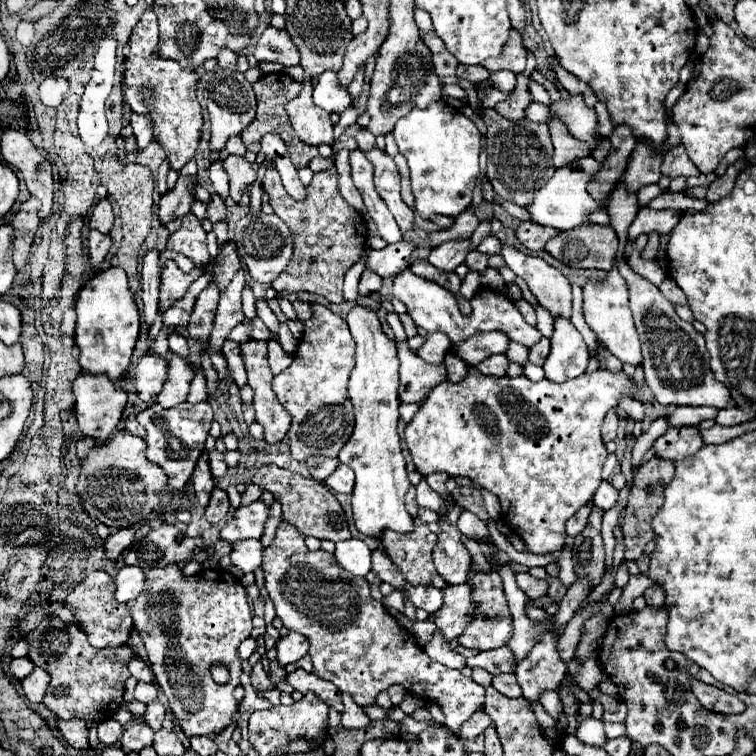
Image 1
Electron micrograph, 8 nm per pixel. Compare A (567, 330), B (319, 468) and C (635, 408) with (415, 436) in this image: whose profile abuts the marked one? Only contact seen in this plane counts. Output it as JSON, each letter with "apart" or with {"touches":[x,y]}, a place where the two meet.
{"A":{"touches":[567,379]},"B":"apart","C":{"touches":[625,396]}}

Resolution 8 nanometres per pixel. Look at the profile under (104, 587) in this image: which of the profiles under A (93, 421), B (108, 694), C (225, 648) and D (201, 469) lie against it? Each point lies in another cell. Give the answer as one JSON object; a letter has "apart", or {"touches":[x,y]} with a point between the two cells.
{"A":"apart","B":{"touches":[92,644]},"C":{"touches":[130,615]},"D":"apart"}

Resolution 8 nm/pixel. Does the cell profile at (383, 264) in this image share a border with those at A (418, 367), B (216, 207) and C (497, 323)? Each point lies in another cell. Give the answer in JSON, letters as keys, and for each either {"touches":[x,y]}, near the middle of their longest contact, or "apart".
{"A":"apart","B":"apart","C":{"touches":[401,271]}}

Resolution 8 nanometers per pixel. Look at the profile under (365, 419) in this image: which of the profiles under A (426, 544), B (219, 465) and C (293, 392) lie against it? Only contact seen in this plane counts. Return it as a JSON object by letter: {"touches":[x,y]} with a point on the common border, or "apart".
{"A":{"touches":[397,531]},"B":"apart","C":{"touches":[347,385]}}

